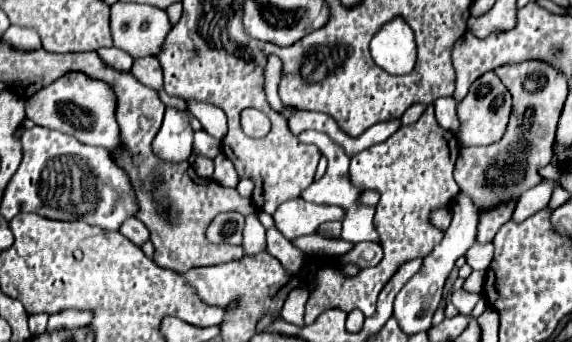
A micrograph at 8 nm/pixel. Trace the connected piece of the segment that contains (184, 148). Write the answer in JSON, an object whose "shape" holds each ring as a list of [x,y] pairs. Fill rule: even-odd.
{"shape":[[[167,107],[163,125],[153,141],[153,151],[165,161],[187,161],[193,147],[193,129],[189,117],[173,107]]]}

